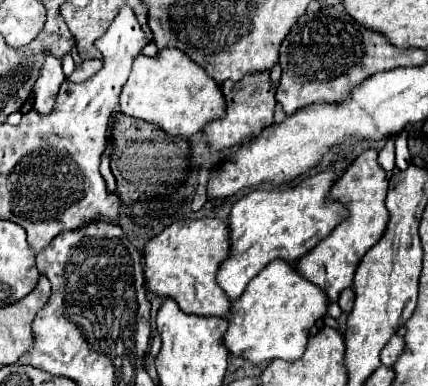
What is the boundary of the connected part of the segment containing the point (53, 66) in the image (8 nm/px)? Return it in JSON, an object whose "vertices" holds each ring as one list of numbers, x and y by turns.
{"vertices":[[46,53,44,65,42,65,36,85,34,85,34,107,42,115,50,113,50,107,54,105,54,95,58,95,58,87,62,85,64,79,66,79,66,75,62,73,60,61,54,55]]}

